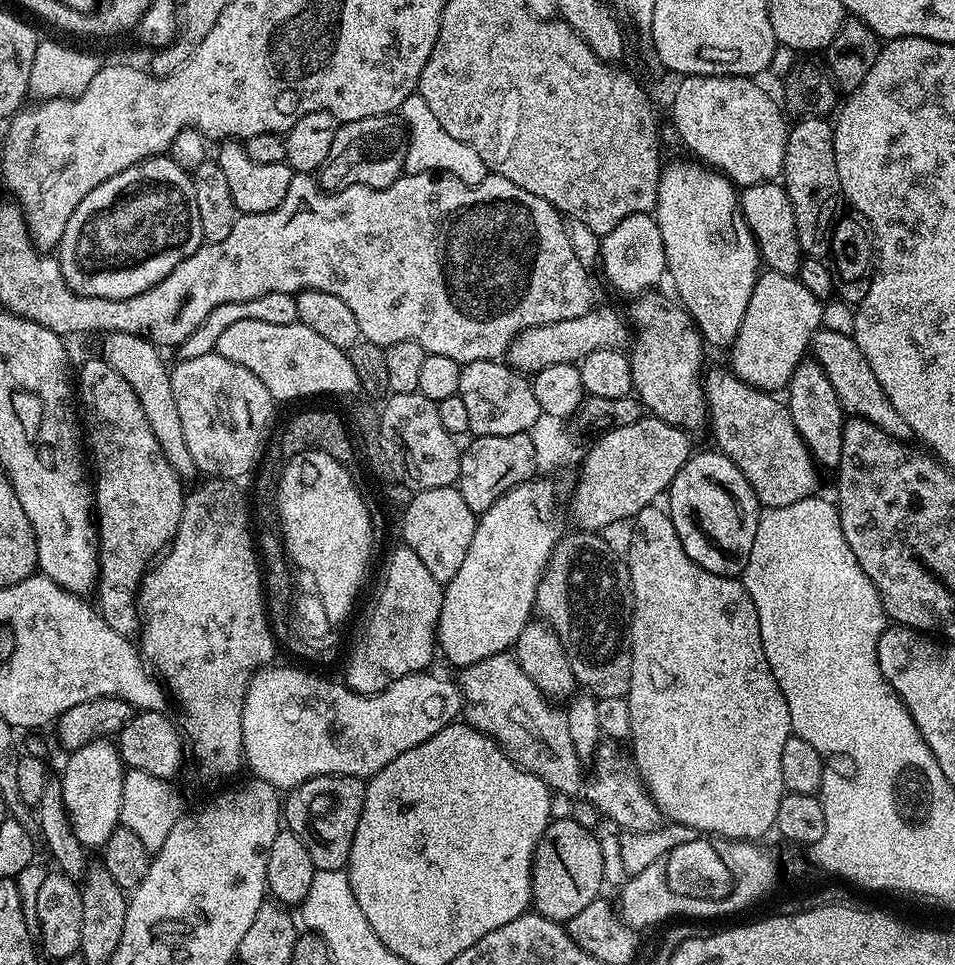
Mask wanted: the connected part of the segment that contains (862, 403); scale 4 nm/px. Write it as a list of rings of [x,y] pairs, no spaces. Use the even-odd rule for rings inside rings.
[[[821,330],[813,335],[810,352],[822,370],[826,370],[826,378],[830,378],[830,386],[834,386],[834,394],[838,394],[840,404],[849,417],[860,416],[868,422],[874,422],[895,440],[908,442],[913,439],[910,426],[900,417],[898,410],[894,410],[894,402],[890,402],[878,378],[874,378],[874,370],[870,370],[870,362],[866,362],[866,354],[862,354],[855,335]]]

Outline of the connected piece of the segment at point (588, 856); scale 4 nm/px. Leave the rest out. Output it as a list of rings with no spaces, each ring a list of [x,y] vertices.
[[[571,818],[553,820],[536,844],[532,870],[532,904],[535,911],[551,920],[567,922],[600,895],[604,884],[604,852],[596,841],[597,833],[578,826]]]

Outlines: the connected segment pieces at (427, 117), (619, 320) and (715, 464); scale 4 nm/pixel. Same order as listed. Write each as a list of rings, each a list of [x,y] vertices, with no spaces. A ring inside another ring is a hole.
[[[414,94],[406,98],[406,102],[401,106],[399,115],[402,117],[404,127],[408,130],[408,149],[404,159],[404,172],[449,172],[451,176],[456,176],[467,184],[477,184],[489,176],[488,167],[478,158],[478,154],[466,142],[458,142],[458,138],[446,134],[442,130],[442,122],[434,118],[434,113],[430,111],[430,106],[420,95]]]
[[[593,306],[589,312],[578,318],[566,318],[553,324],[533,324],[525,327],[511,337],[513,340],[508,348],[507,363],[521,374],[535,374],[546,366],[576,364],[584,360],[586,354],[594,354],[594,350],[623,349],[629,343],[630,324],[621,313],[620,316],[612,308]]]
[[[719,450],[689,456],[666,493],[666,511],[678,530],[682,550],[698,566],[719,576],[739,577],[758,534],[762,507],[742,470]]]

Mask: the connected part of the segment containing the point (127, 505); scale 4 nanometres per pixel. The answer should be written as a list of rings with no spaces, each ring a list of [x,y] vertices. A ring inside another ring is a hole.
[[[102,358],[88,360],[81,366],[80,384],[78,380],[78,404],[82,409],[82,428],[86,433],[86,448],[87,451],[88,448],[92,451],[92,464],[96,467],[96,476],[94,472],[94,523],[96,525],[100,571],[96,577],[96,587],[94,589],[94,597],[96,596],[96,600],[94,599],[94,604],[101,618],[106,622],[106,626],[110,626],[110,630],[118,630],[118,634],[132,638],[139,633],[141,626],[140,606],[138,603],[140,582],[144,579],[144,573],[148,571],[153,561],[171,544],[172,538],[178,530],[180,519],[182,518],[182,510],[184,509],[184,501],[186,499],[186,488],[180,485],[183,484],[182,477],[172,469],[170,462],[166,460],[166,454],[162,454],[162,446],[158,446],[158,438],[154,436],[154,430],[150,430],[150,422],[146,422],[146,414],[142,414],[142,406],[130,386],[130,382],[126,382],[126,378],[122,378],[122,374],[118,374],[118,370],[114,370]]]

